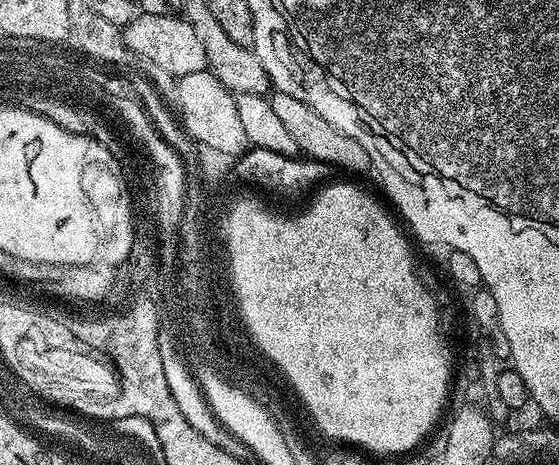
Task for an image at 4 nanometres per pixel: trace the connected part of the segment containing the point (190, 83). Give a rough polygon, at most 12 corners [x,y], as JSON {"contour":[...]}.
{"contour":[[205,69],[175,80],[195,142],[240,157],[236,95]]}

